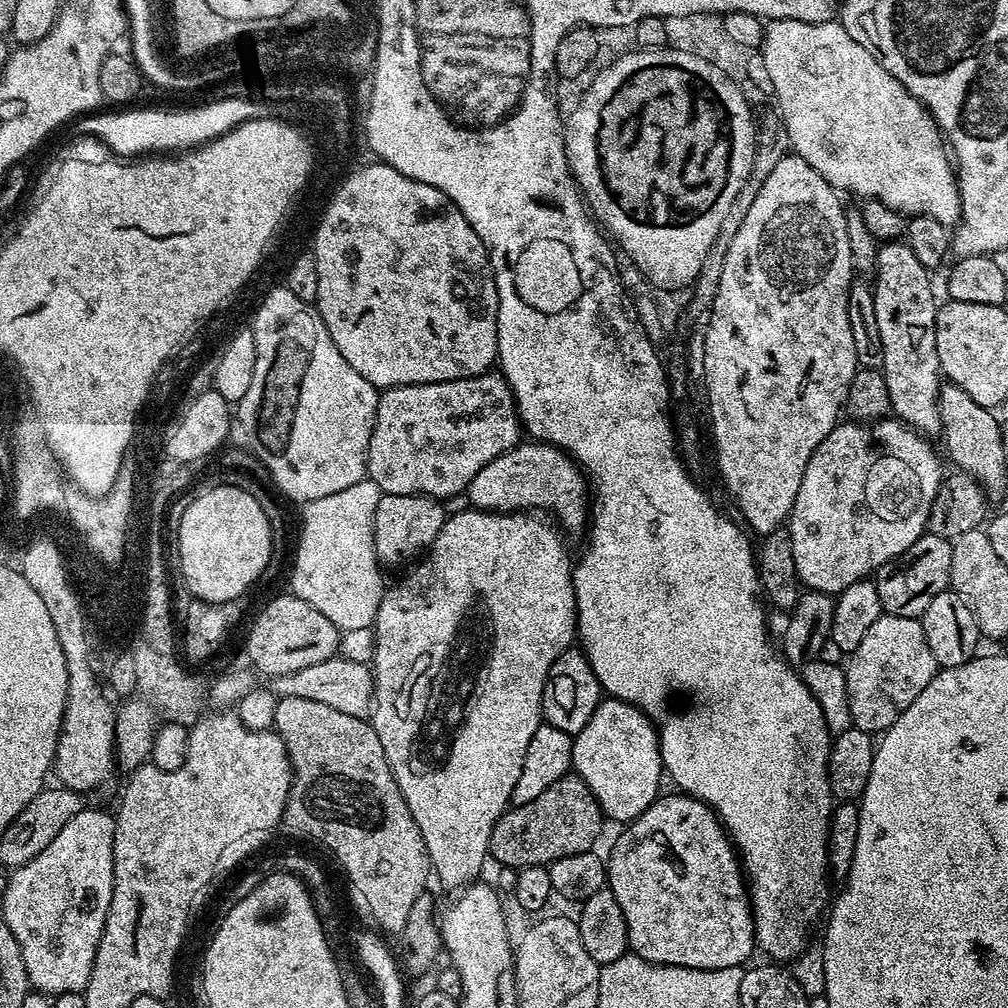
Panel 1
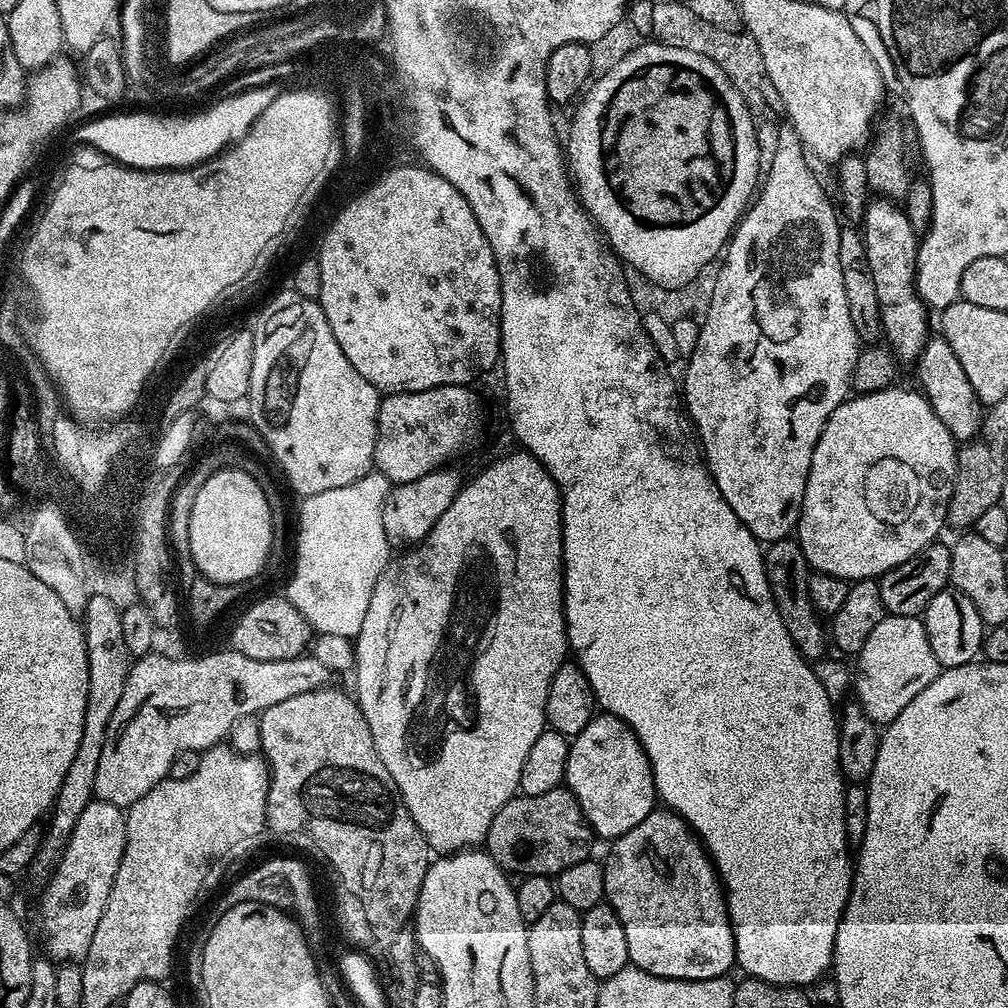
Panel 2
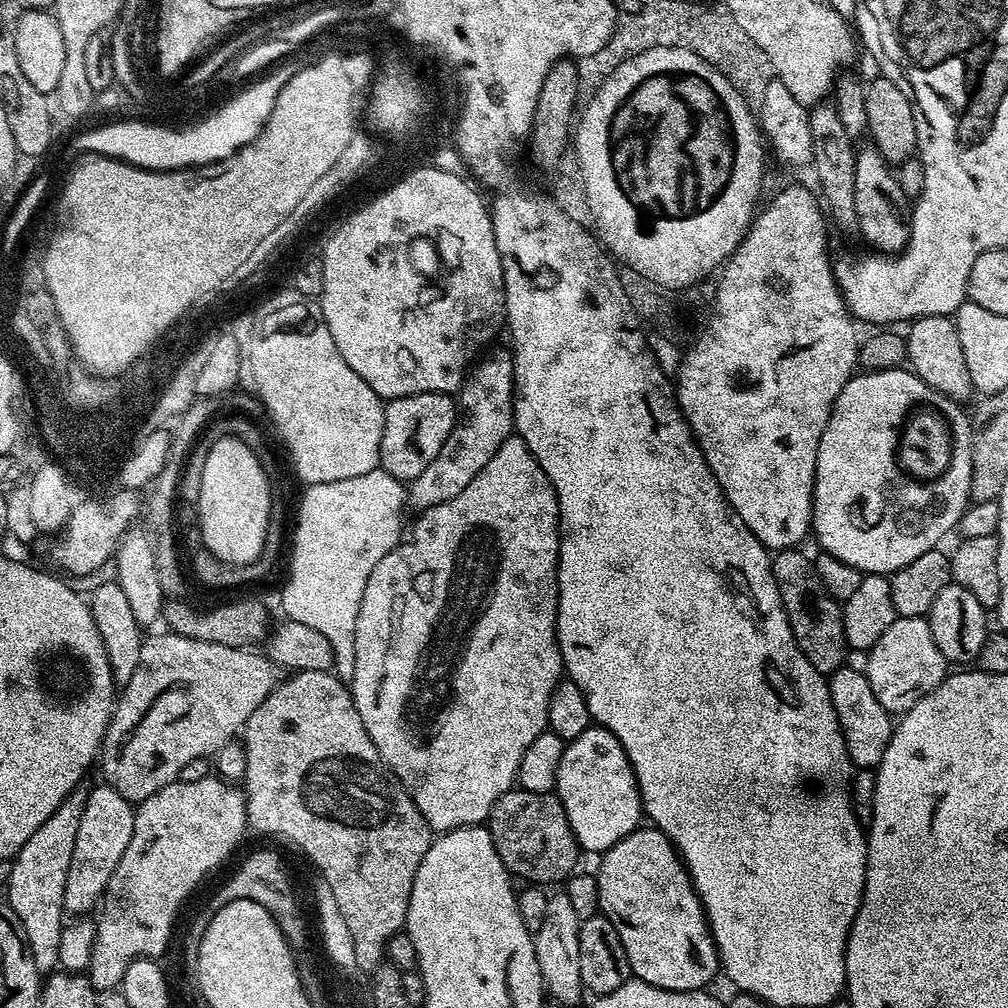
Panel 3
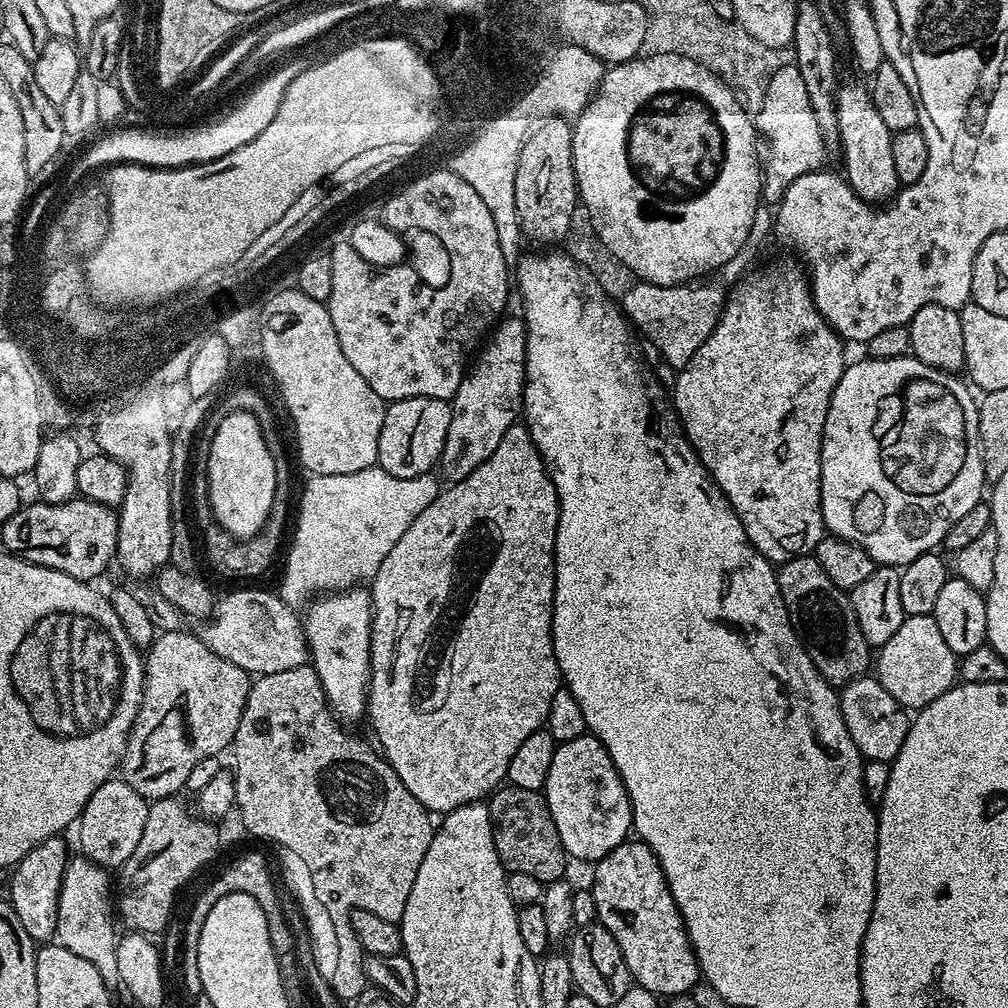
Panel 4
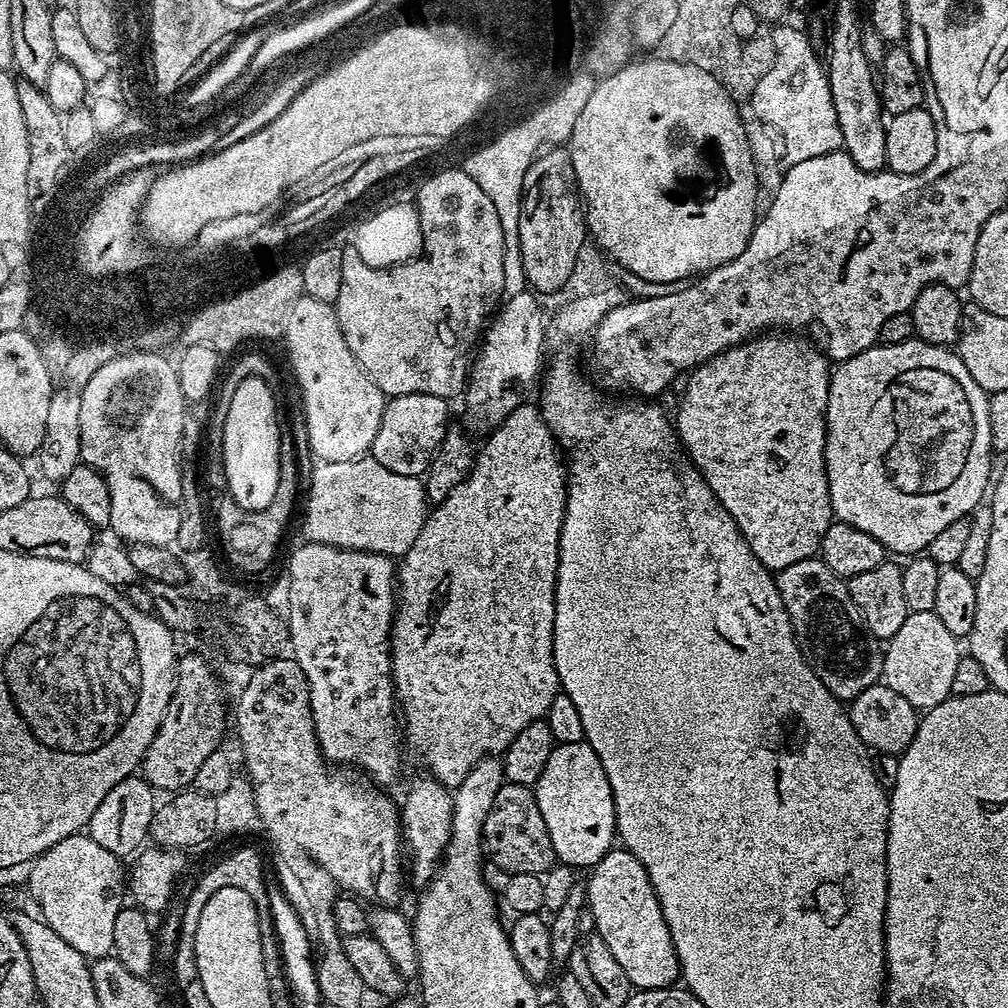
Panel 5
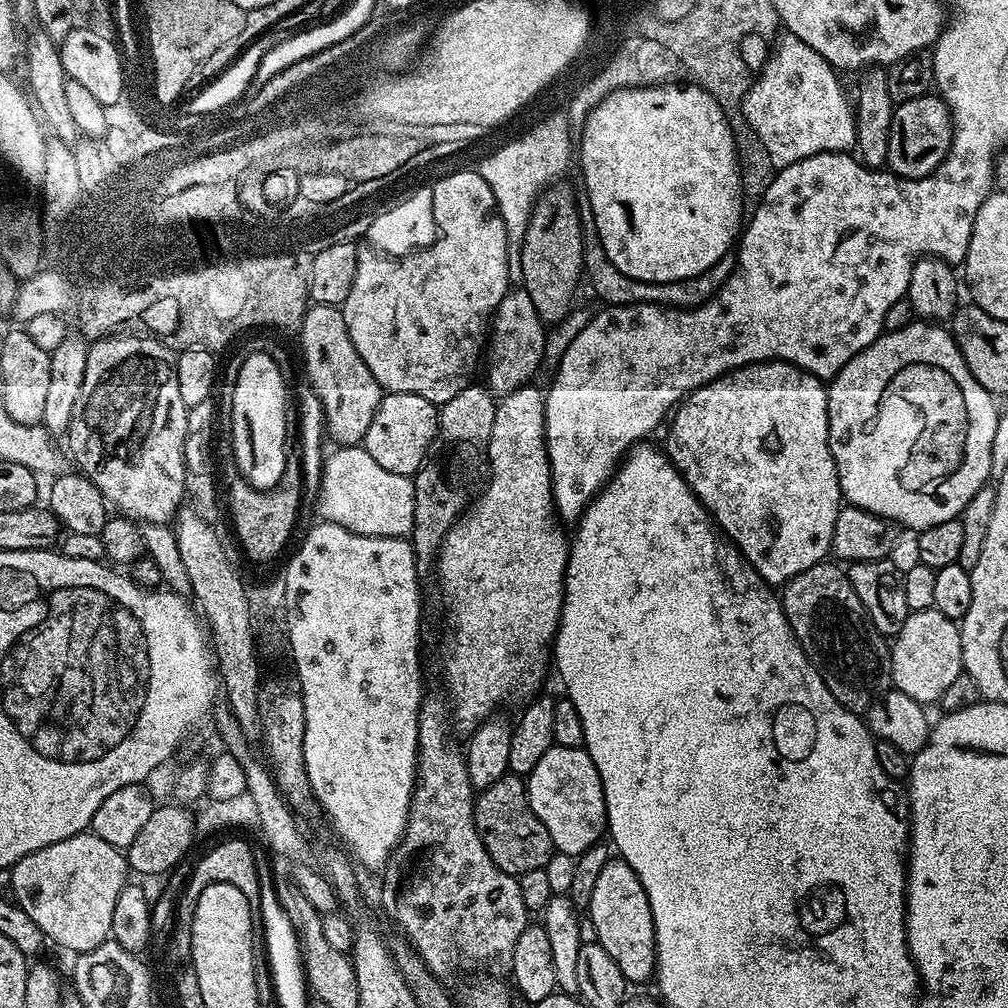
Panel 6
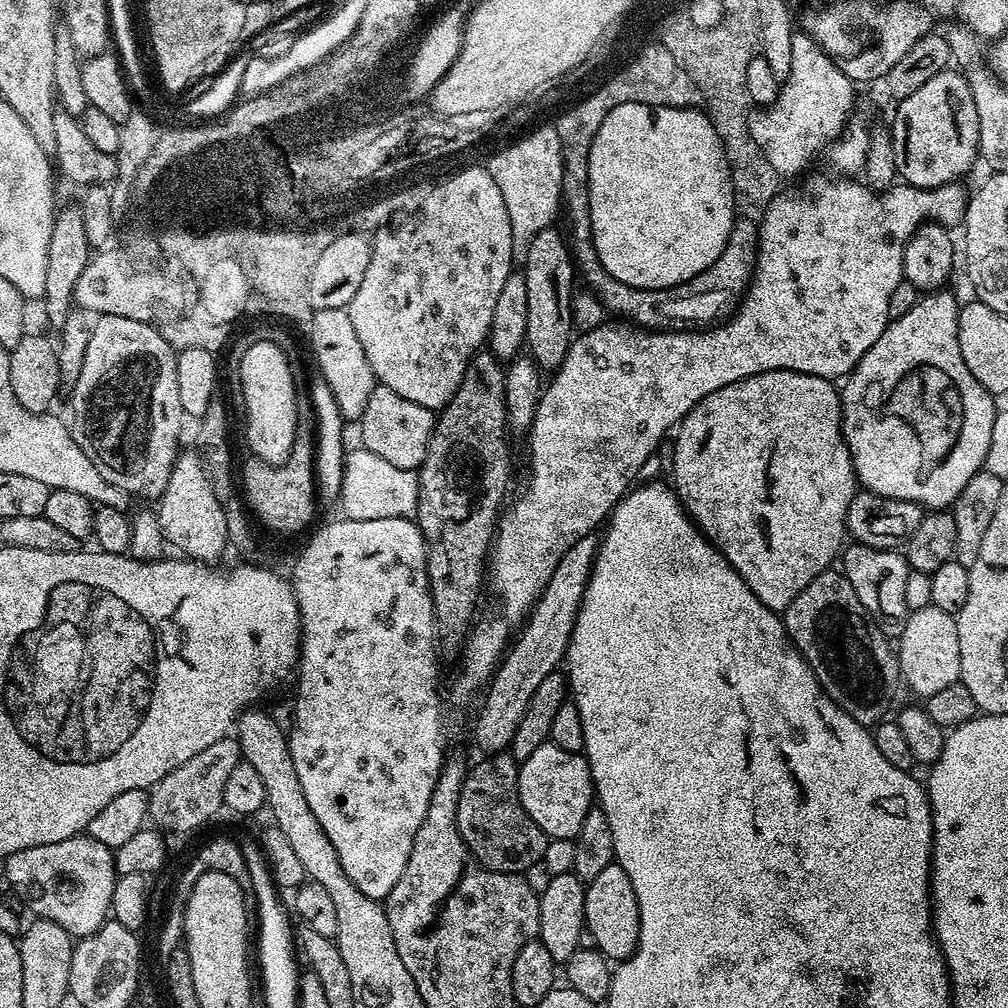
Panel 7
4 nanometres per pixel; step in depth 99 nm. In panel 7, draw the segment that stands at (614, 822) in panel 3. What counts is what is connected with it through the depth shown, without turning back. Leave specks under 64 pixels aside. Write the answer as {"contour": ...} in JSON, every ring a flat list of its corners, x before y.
{"contour":[[551,742,538,746,519,765,518,794,526,814,553,840,575,841,582,818,594,807,594,789,588,761,578,752,567,752]]}

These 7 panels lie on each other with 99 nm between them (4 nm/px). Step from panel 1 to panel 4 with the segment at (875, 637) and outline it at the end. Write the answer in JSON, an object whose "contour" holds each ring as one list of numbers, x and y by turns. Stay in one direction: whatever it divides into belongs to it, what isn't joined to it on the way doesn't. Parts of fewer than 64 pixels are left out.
{"contour":[[905,616,894,638,879,645,874,660,874,675,903,708,919,710,934,702,934,698,946,694,946,690,957,683,958,658,950,646,946,646,933,616]]}

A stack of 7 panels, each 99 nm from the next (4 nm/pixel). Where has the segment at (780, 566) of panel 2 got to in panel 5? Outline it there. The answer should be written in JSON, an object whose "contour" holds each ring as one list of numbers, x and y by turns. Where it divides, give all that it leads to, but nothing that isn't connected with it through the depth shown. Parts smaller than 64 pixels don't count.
{"contour":[[819,558,794,562,794,566,786,566,775,573,778,594,782,594,782,602,786,606,786,614,792,619,792,629,796,635,798,646,806,658,806,662,822,678,826,690,834,694,841,702,851,702,870,686,881,683,884,675,884,654,881,641,869,634,864,626,864,619,854,606,854,598,850,598,845,577,834,574,830,566]]}

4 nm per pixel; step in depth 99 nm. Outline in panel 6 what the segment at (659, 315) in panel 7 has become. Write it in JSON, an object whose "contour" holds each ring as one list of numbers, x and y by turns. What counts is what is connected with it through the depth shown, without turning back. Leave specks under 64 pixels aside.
{"contour":[[598,234,588,236,583,240,583,271,588,278,595,294,609,307,634,304,662,304,665,307,696,307,709,299,728,280,729,274,735,268,733,255,723,256,709,270,694,278,680,279,678,282,648,283,627,278,612,262,606,258,605,248,602,246]]}

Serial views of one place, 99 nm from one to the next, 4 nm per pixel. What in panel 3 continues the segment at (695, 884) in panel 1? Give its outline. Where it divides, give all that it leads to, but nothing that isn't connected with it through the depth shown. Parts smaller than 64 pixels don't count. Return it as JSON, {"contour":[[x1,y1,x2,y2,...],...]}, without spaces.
{"contour":[[641,826,603,853,599,860,600,869,595,869,594,875,598,882,600,912,614,922,614,930,618,930,618,938,622,938,622,946,626,950,632,976,662,990,698,992,707,989,716,972,718,976,721,971,720,955,716,952,716,940,708,928,700,896,694,890,679,852,668,841,668,835,655,826]]}

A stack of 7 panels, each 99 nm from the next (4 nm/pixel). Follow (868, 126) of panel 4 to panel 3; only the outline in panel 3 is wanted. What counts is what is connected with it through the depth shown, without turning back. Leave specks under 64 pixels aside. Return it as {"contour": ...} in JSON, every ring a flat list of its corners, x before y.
{"contour":[[874,146,860,148,854,162,854,214,858,214,859,235,869,249,881,254,903,252,910,238,910,198,902,194,893,165]]}

